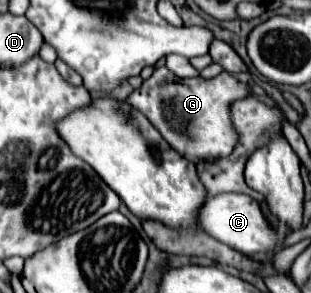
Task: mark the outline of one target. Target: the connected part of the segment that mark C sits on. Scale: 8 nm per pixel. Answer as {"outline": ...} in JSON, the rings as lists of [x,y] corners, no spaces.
{"outline":[[[222,193],[222,195],[210,197],[206,201],[206,205],[202,207],[200,225],[214,239],[226,243],[228,247],[232,247],[232,249],[236,249],[244,255],[256,255],[256,253],[272,255],[286,237],[284,233],[274,229],[270,225],[270,221],[262,215],[262,209],[260,209],[258,201],[254,201],[248,195],[240,195],[240,193]]]}

